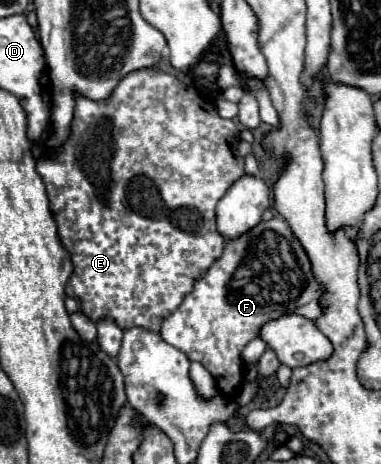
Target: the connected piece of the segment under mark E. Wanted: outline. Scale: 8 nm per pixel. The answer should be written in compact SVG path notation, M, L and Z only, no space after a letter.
M143 68L127 74L119 80L115 90L105 100L89 100L81 94L75 96L75 112L71 120L71 134L65 144L55 150L49 150L43 158L37 160L37 172L43 178L51 202L51 210L55 222L59 226L59 238L63 246L71 252L73 274L67 282L67 296L81 302L81 312L93 322L101 318L113 318L119 328L127 330L133 326L159 332L163 320L183 302L183 298L191 292L197 278L201 278L209 266L223 254L225 240L215 228L215 206L225 196L225 192L243 176L243 158L237 154L239 144L239 128L233 120L225 120L217 114L215 106L199 94L193 84L181 82L173 74L165 74L159 68Z

